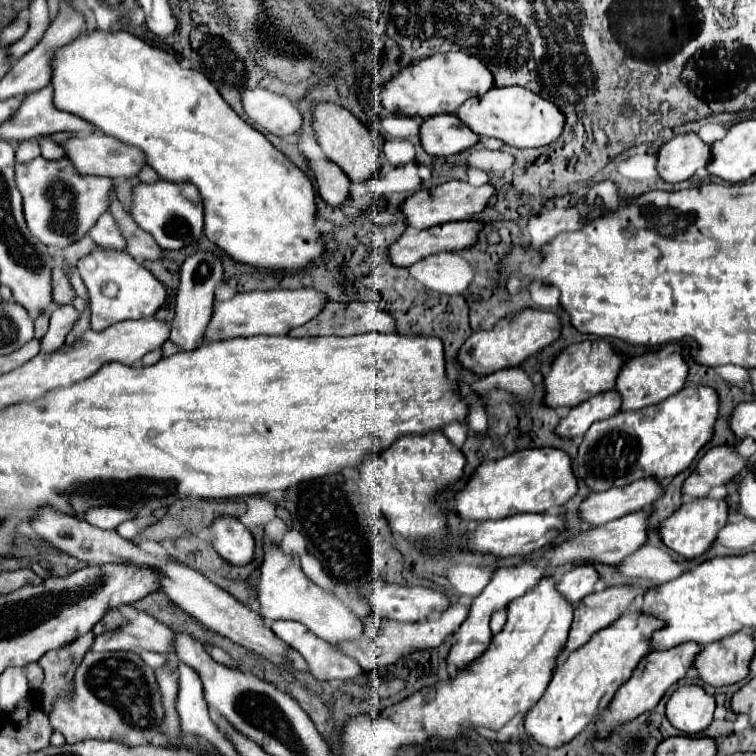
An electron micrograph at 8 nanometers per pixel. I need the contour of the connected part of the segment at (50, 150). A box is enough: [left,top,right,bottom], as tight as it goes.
[37,137,65,159]

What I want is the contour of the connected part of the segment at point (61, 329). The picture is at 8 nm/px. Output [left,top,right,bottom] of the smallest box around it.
[41,305,79,351]

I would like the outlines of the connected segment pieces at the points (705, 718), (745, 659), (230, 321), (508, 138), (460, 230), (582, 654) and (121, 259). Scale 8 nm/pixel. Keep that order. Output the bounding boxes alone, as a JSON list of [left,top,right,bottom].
[[667,685,715,735],[693,633,753,687],[203,289,327,341],[455,87,565,147],[387,219,483,267],[525,611,663,749],[77,247,167,331]]

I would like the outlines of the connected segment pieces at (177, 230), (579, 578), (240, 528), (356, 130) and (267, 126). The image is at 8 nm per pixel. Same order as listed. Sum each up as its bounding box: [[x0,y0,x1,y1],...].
[[129,179,203,249],[557,565,599,605],[211,517,255,565],[311,101,381,181],[241,89,303,137]]

